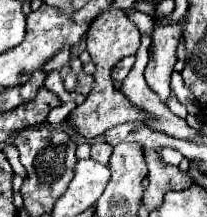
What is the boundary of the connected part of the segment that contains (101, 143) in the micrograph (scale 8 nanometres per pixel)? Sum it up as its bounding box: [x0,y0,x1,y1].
[91,140,111,164]

